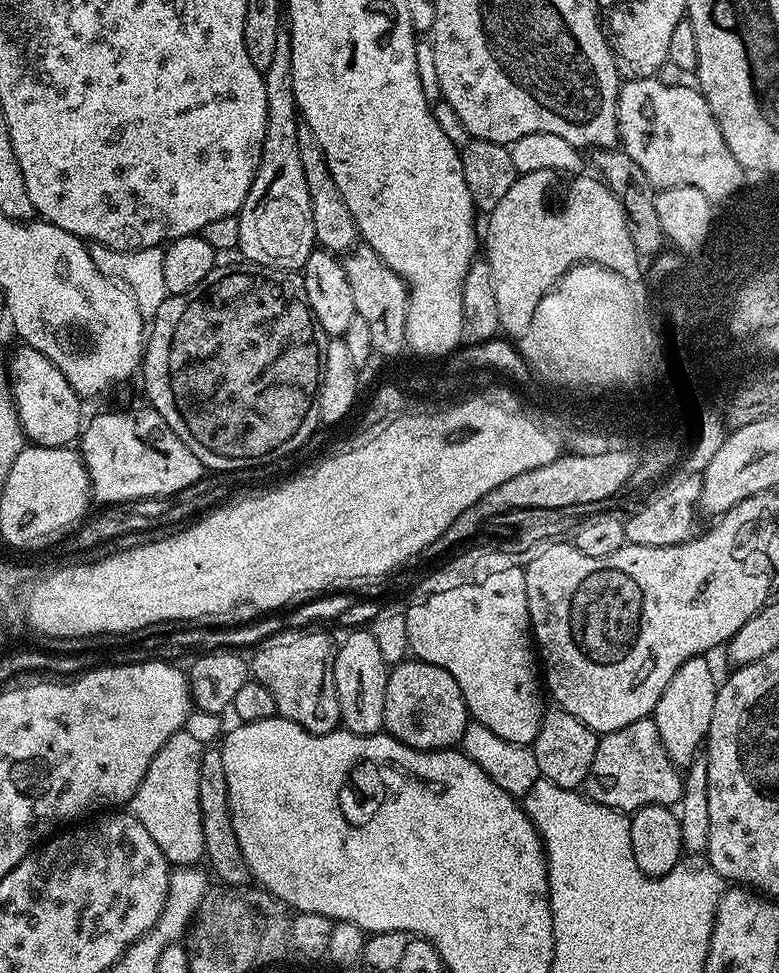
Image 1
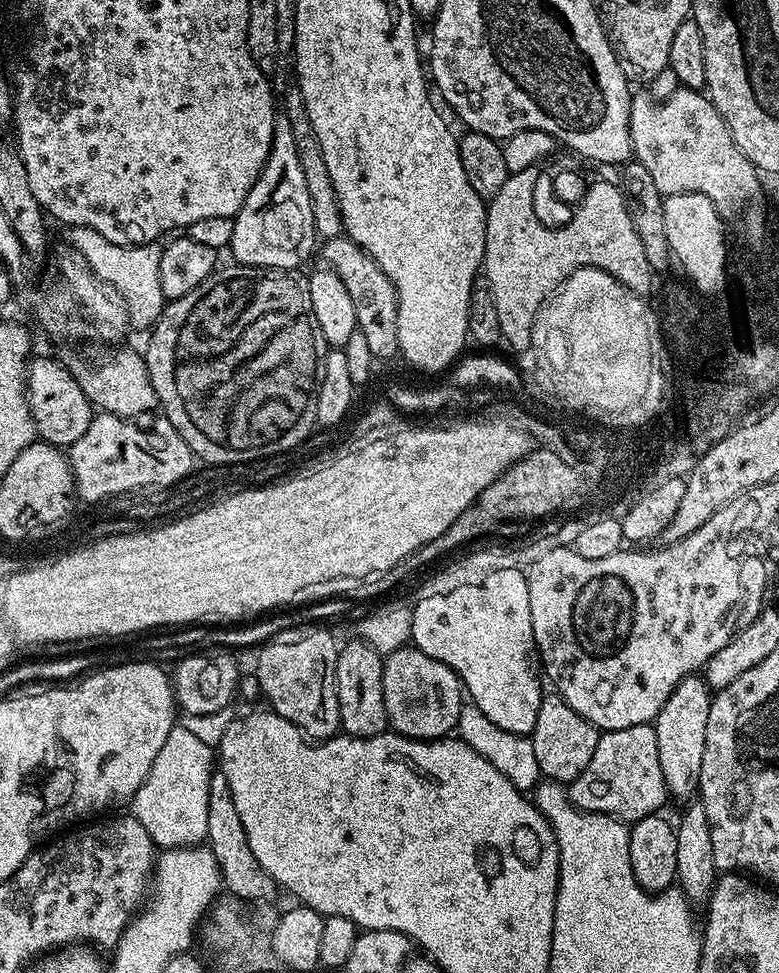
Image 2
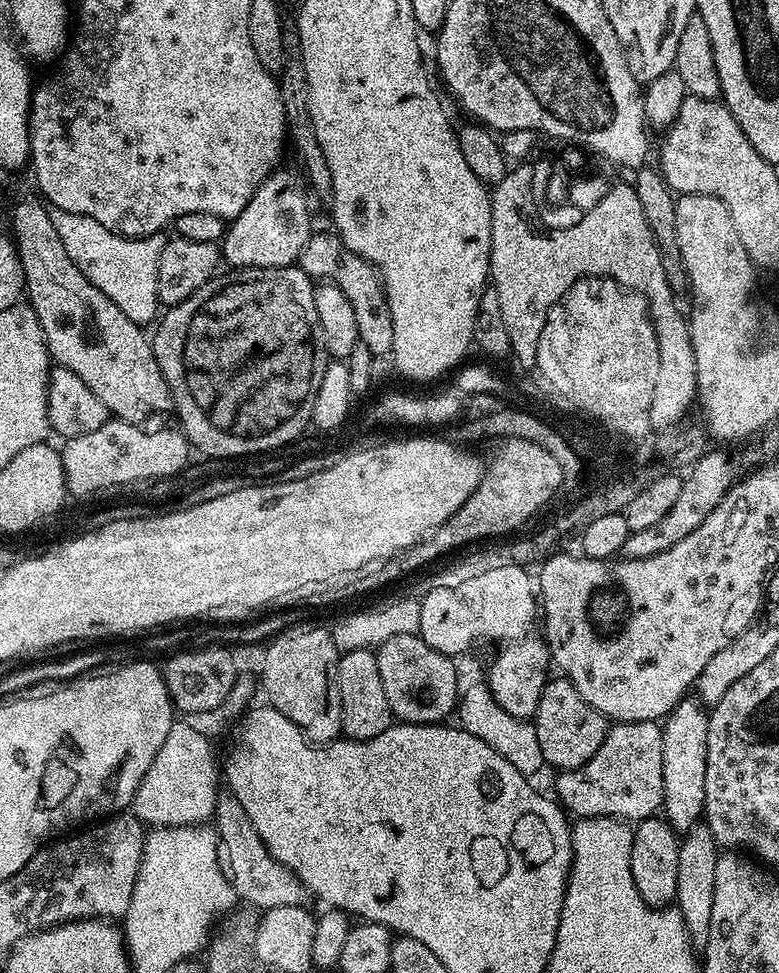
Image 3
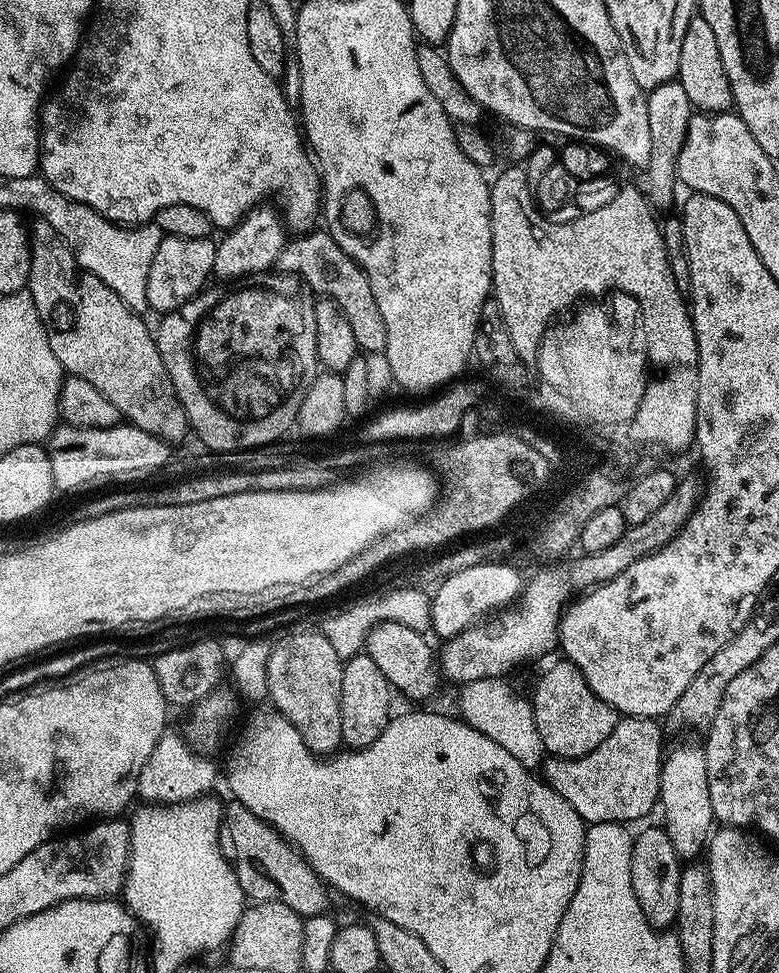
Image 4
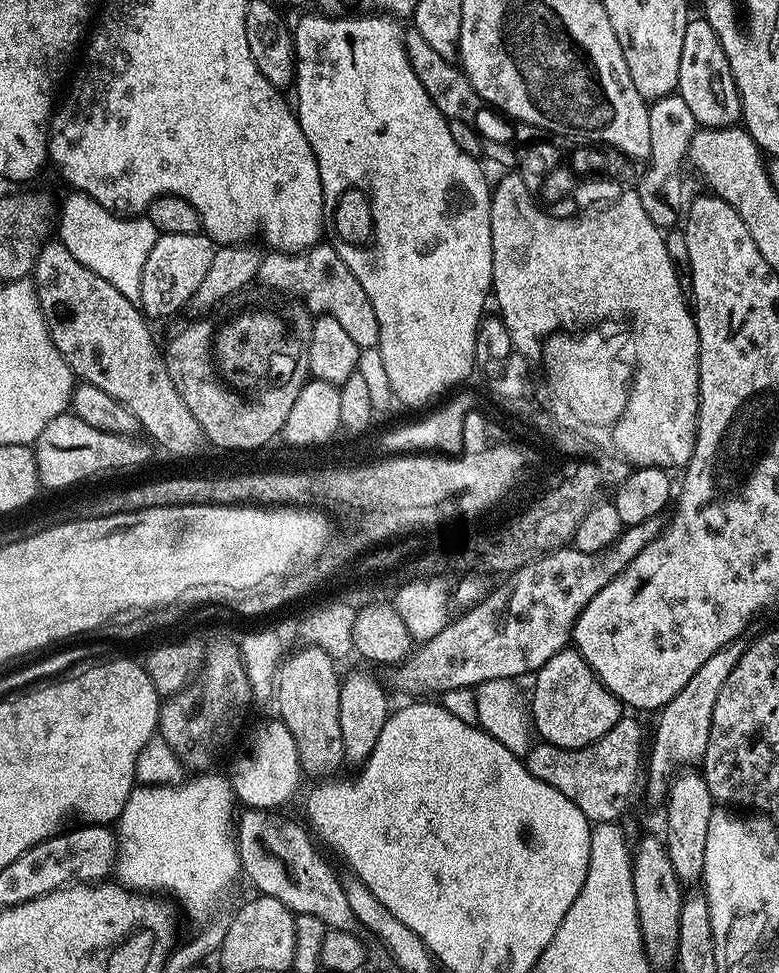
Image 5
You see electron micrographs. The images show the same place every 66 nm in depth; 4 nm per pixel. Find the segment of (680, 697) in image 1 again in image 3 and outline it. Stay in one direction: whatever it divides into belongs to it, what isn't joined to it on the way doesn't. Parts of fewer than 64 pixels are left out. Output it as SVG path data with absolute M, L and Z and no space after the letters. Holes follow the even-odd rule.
M683 698L672 707L662 724L664 729L662 734L662 778L664 779L662 812L668 823L680 834L686 833L688 828L694 826L704 812L708 717L705 705L699 699Z

